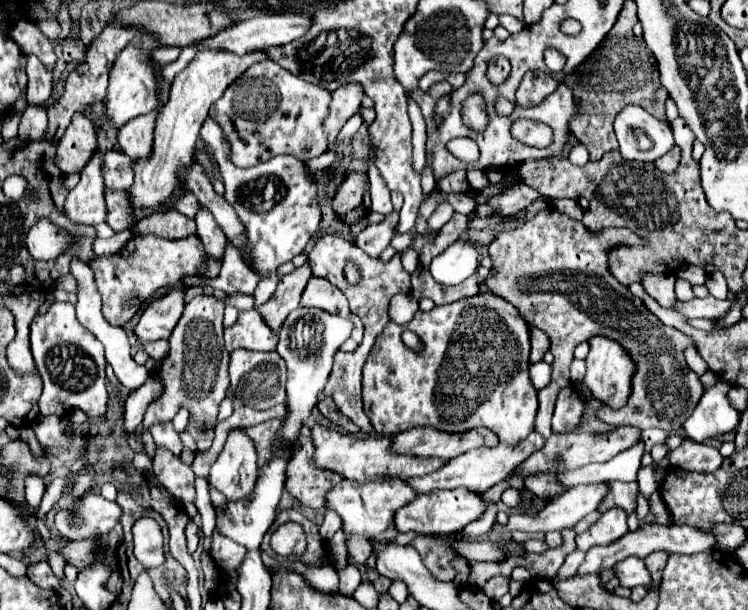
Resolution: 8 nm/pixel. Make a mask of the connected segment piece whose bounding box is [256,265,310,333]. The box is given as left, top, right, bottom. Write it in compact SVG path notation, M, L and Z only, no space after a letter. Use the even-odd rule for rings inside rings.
M306 265L294 269L294 273L282 277L274 295L266 303L256 307L262 319L266 321L266 325L274 333L278 333L278 327L288 317L288 313L298 309L298 303L300 303L300 297L308 279L310 279L310 269L306 269Z

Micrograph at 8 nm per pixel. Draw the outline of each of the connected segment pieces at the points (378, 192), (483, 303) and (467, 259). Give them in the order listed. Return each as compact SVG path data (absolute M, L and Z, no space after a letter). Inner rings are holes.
M370 153L372 163L370 163L370 171L368 171L368 179L370 179L370 191L372 191L372 211L378 213L392 213L392 201L390 201L390 191L386 189L384 181L378 177L378 169L374 167L374 153Z
M478 293L474 297L464 297L460 301L454 301L450 305L440 305L440 307L434 307L432 311L424 313L424 311L418 311L414 315L414 319L410 321L410 325L406 325L406 329L414 331L420 341L422 341L422 351L414 351L410 347L406 347L402 343L402 331L404 327L398 327L394 323L388 323L386 329L376 337L374 341L374 347L368 355L368 361L364 365L364 377L362 377L362 397L364 397L364 411L374 427L376 433L386 433L386 435L394 435L394 433L400 433L400 431L406 431L410 427L418 427L418 425L432 425L440 431L448 431L448 433L464 433L472 427L490 427L498 437L500 441L508 443L508 445L516 445L518 441L522 441L532 429L534 429L534 417L536 417L536 411L538 411L538 399L536 399L536 389L530 381L530 373L528 373L528 367L530 367L530 325L526 323L526 319L518 313L518 309L514 305L510 305L508 301L504 301L502 297L494 295L494 293Z
M456 241L430 263L430 275L436 283L458 285L478 269L478 253L472 243Z

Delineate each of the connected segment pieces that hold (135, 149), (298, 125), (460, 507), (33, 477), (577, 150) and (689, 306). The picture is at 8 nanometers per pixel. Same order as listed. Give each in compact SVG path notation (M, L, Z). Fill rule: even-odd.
M156 113L134 117L126 125L118 127L118 145L132 161L144 161L152 155L154 147L154 119Z
M260 61L226 89L210 109L210 117L224 129L226 141L232 147L232 163L248 169L276 155L294 155L302 161L322 155L328 149L324 121L330 101L332 93L320 85L296 77L274 61Z
M440 489L426 495L418 495L410 505L404 505L394 515L394 525L398 531L416 531L416 533L444 533L444 535L456 535L462 527L468 523L480 519L486 509L490 507L490 501L484 501L480 493L472 493L468 489Z
M38 473L26 475L26 503L30 505L31 509L34 510L39 507L44 491L46 491L44 479Z
M576 145L576 147L572 147L568 159L570 159L570 163L584 167L584 165L588 163L588 151L586 151L586 147L584 147L584 145Z
M708 295L706 299L692 299L690 303L676 303L676 311L682 311L682 315L686 317L706 317L706 319L716 319L722 317L730 311L732 301L730 299L714 299L712 295Z

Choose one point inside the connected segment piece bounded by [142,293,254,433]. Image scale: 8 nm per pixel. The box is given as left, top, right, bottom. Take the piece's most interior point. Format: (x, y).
(194, 373)

